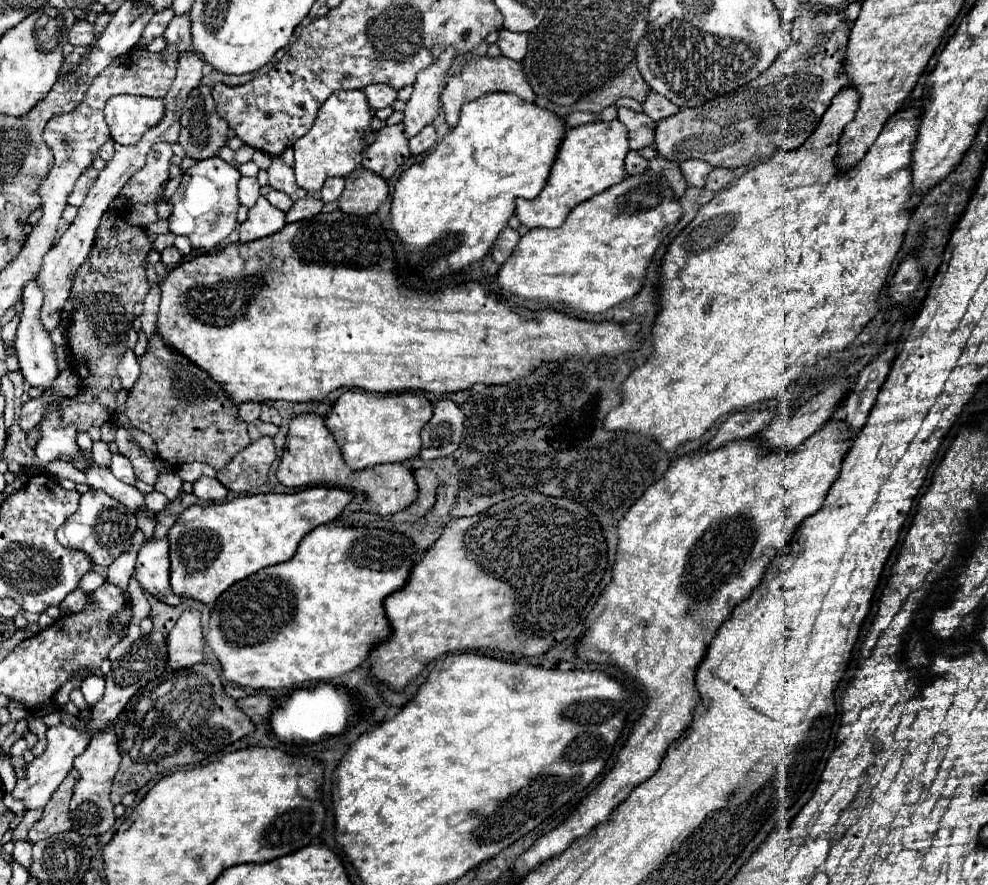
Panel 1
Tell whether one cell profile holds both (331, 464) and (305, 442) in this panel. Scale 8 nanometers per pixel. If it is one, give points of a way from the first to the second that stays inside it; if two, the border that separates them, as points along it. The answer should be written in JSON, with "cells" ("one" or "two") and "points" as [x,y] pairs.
{"cells":"one","points":[[319,456]]}

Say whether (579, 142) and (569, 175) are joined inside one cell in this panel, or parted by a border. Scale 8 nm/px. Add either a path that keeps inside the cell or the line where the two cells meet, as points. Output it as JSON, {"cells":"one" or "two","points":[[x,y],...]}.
{"cells":"one","points":[[571,159]]}

